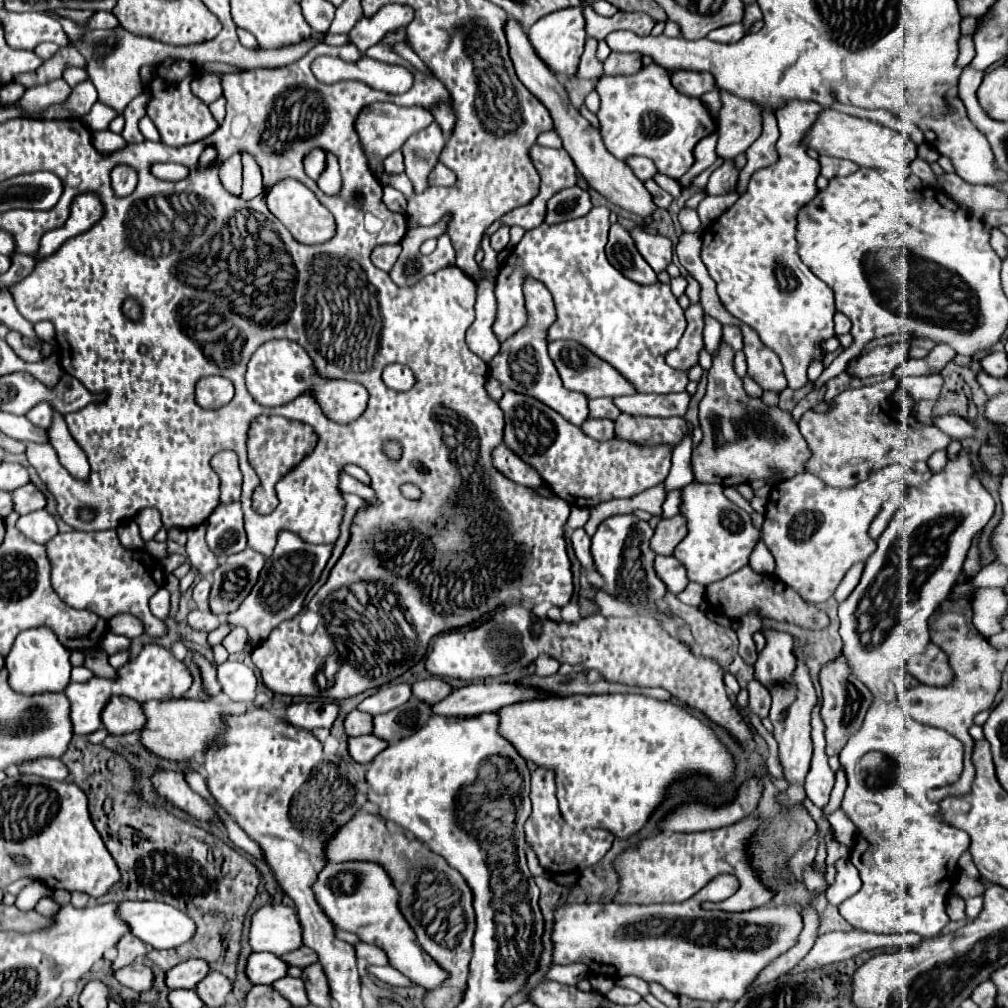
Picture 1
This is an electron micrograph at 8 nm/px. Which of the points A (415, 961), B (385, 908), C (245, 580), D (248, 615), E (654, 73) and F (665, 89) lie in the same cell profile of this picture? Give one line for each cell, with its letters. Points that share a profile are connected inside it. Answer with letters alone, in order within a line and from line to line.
A B
C
D
E F

